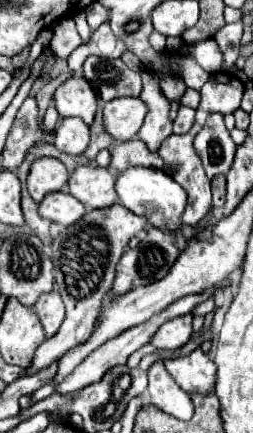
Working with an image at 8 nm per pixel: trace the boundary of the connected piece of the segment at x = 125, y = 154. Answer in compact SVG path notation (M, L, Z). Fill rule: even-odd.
M139 138L121 142L111 150L111 168L115 172L125 170L125 166L153 166L153 168L165 168L161 158L155 152L149 152L147 146Z

